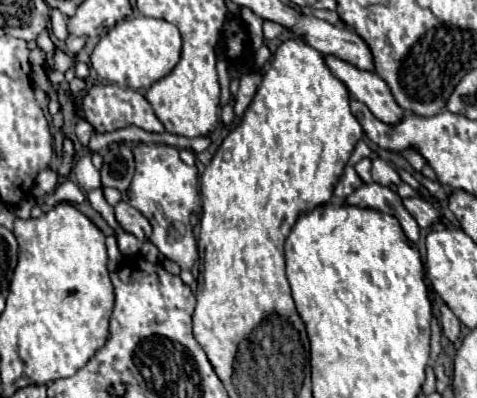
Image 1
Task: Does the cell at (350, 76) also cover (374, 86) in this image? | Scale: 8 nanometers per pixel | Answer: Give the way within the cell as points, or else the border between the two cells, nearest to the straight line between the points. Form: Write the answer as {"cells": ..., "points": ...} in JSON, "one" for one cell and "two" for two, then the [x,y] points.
{"cells":"one","points":[[363,76]]}

